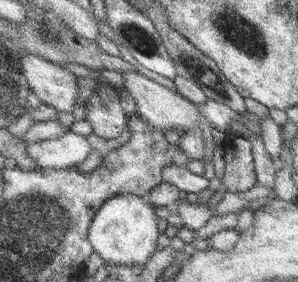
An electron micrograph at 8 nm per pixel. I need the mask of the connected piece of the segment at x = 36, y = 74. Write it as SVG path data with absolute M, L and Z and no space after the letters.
M28 52L20 56L20 66L31 91L41 103L53 106L60 113L76 110L80 104L80 84L72 72Z

